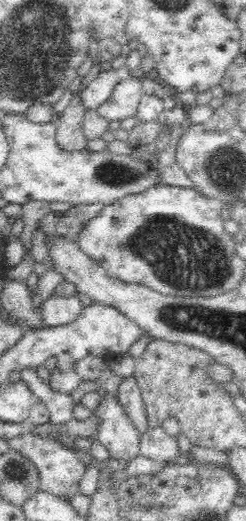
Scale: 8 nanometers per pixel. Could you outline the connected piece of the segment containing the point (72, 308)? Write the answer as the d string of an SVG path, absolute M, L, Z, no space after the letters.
M77 292L71 296L49 296L46 304L41 306L42 324L47 327L54 327L73 322L84 309L79 295Z

